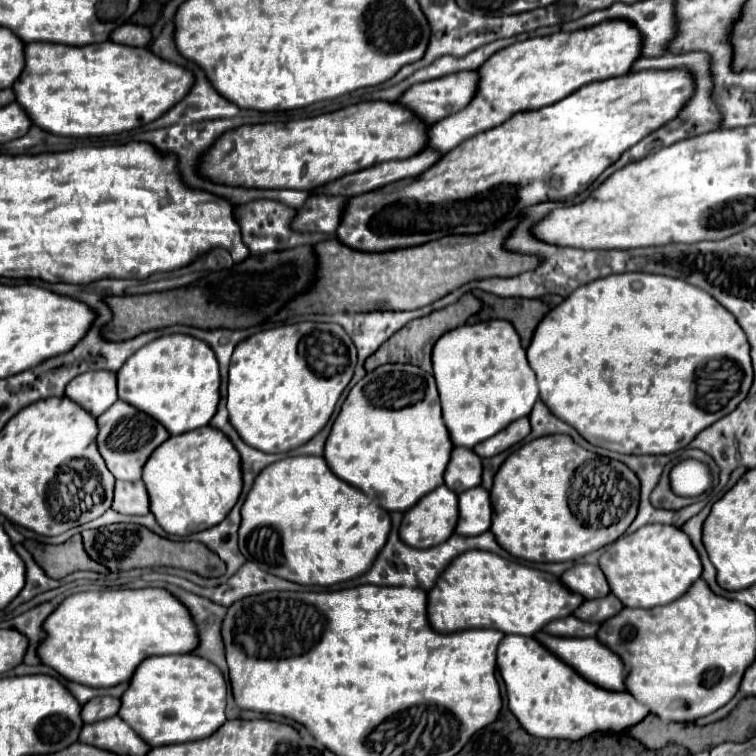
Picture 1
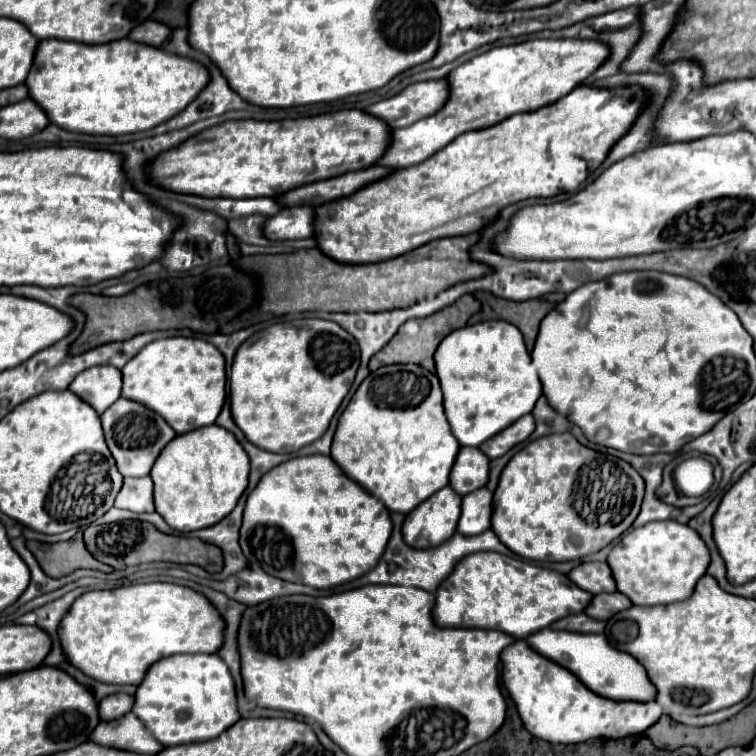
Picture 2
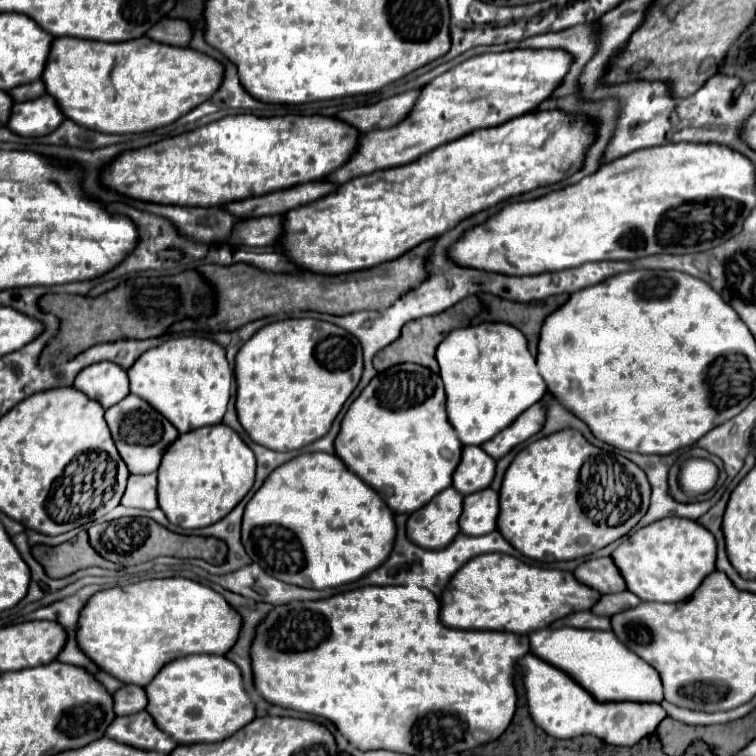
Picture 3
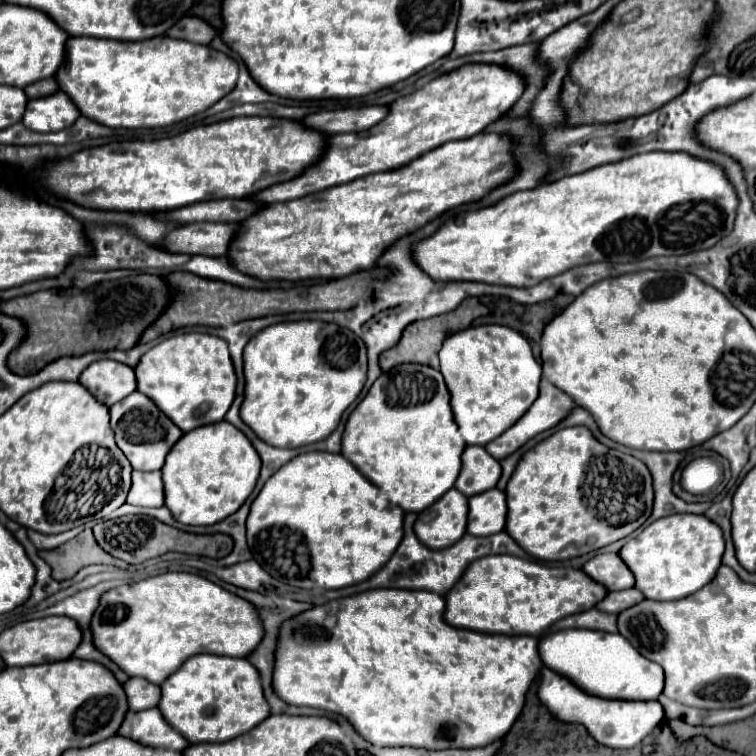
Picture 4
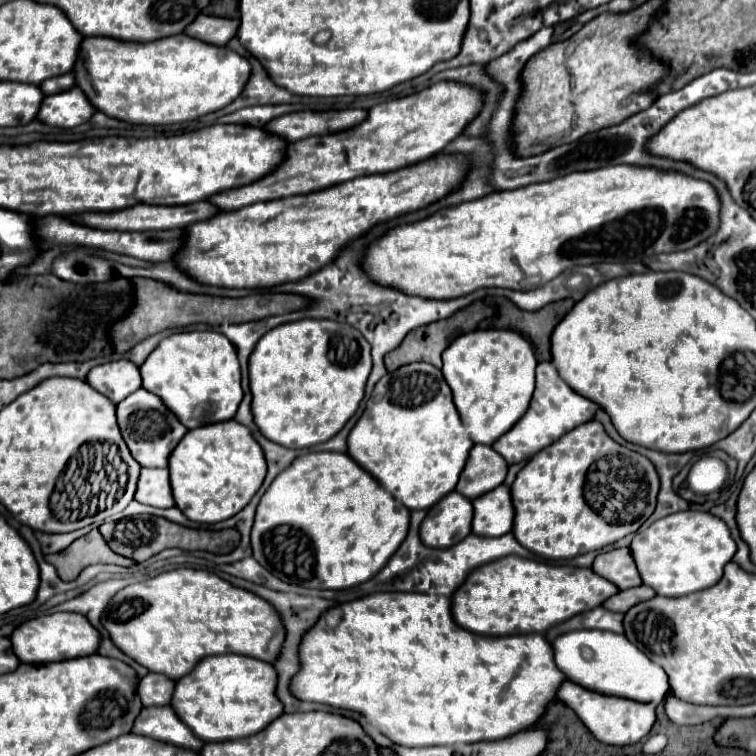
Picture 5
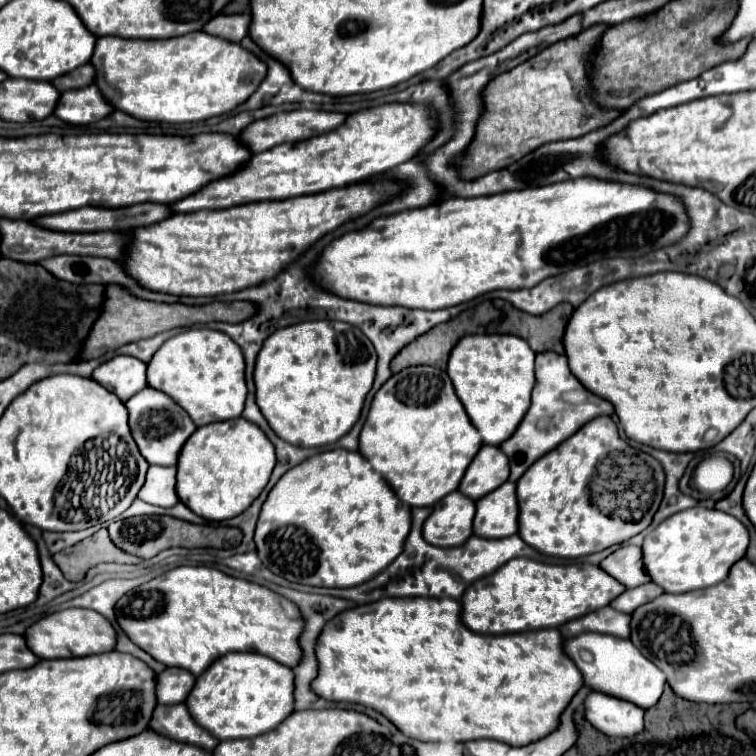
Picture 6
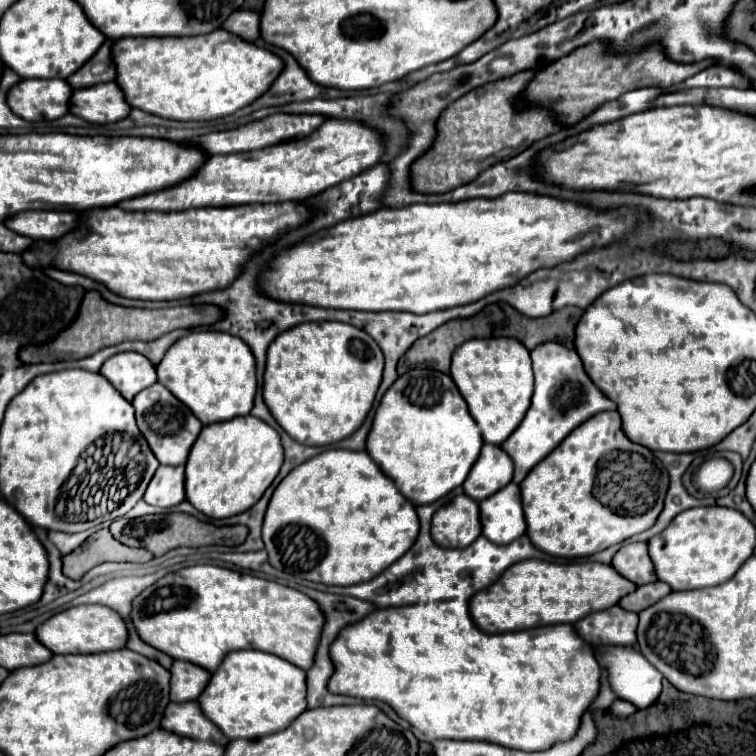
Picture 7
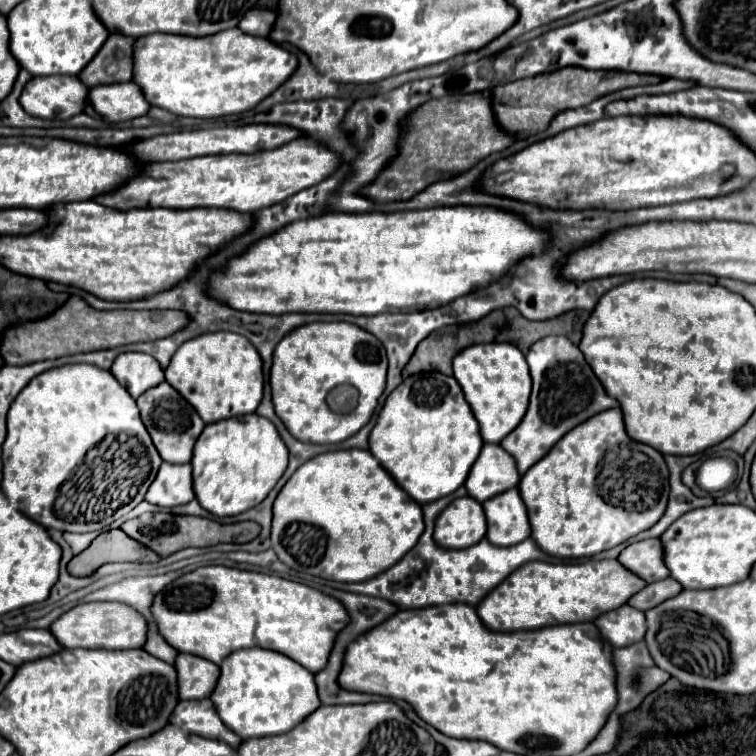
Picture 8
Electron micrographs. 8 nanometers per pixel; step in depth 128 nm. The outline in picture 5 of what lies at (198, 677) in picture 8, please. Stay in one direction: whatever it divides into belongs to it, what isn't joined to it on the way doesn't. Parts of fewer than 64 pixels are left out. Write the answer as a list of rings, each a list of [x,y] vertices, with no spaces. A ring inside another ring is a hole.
[[[148,674],[140,680],[138,694],[144,706],[162,706],[170,704],[176,680],[168,680],[164,674]]]

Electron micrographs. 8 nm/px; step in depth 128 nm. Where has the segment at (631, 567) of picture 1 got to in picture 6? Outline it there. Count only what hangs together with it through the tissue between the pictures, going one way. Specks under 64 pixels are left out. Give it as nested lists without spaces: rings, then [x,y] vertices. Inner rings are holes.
[[[688,508],[664,520],[654,536],[644,540],[644,566],[652,582],[662,586],[666,592],[680,594],[698,588],[708,588],[722,582],[732,564],[744,558],[750,542],[748,528],[734,516],[722,510],[710,508]]]

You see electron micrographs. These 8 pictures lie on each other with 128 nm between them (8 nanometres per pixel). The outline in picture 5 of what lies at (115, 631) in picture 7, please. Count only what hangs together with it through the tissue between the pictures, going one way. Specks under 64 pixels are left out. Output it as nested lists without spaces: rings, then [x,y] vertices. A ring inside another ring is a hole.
[[[54,612],[54,614],[38,616],[18,626],[12,634],[12,646],[16,656],[28,664],[46,664],[46,662],[96,654],[100,640],[102,640],[100,632],[88,622],[86,616],[78,612]]]

